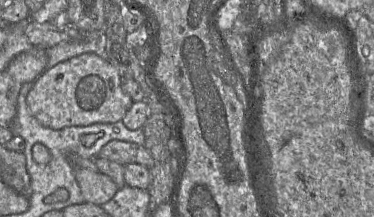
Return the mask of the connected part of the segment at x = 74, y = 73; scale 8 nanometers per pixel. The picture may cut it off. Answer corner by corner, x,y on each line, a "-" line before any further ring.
84,53
46,69
34,81
26,103
41,125
60,130
71,126
85,127
122,121
133,101
122,90
121,75
114,65
95,53

